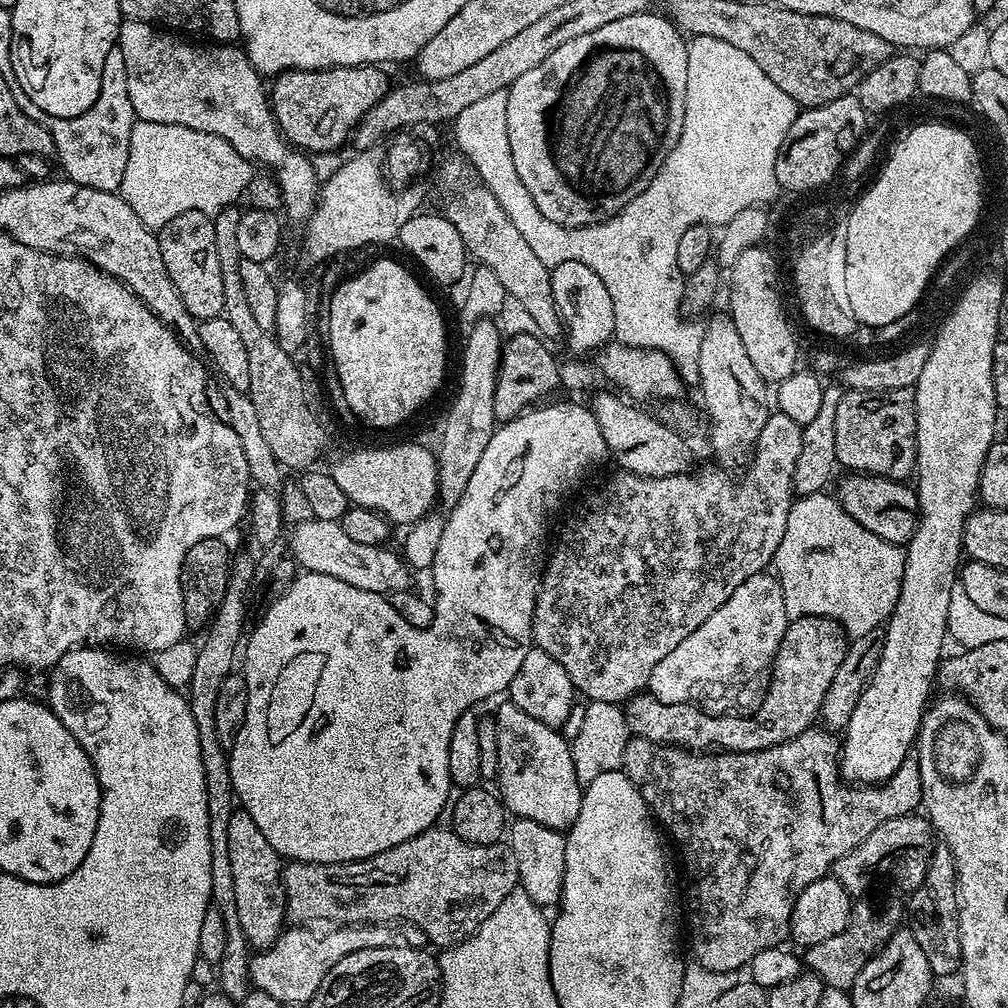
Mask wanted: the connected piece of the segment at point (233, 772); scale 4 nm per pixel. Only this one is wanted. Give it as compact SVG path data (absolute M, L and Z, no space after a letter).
M301 571L297 575L296 581L282 595L275 597L271 603L272 605L265 610L264 617L257 622L256 629L252 632L252 637L250 635L247 637L246 643L242 648L242 662L244 658L242 675L248 687L246 718L244 719L242 730L238 730L238 738L232 743L232 747L227 753L229 774L232 779L232 791L235 799L238 801L239 807L246 814L250 814L250 818L254 818L254 823L258 826L258 830L262 830L262 838L266 838L266 842L270 842L270 846L274 846L274 850L281 858L287 858L289 861L314 862L315 864L349 864L352 860L365 860L382 850L390 850L394 846L398 846L402 842L414 838L419 832L425 832L427 828L433 827L439 821L436 819L443 812L445 815L446 809L450 804L448 791L453 791L454 788L452 779L448 773L450 730L454 730L454 722L458 722L461 714L476 706L472 704L478 703L479 700L484 702L489 699L488 672L508 672L508 676L518 674L518 666L522 666L520 652L516 652L516 648L484 648L484 652L480 652L480 648L464 648L464 644L460 644L460 648L456 648L456 640L432 640L432 636L426 635L424 629L412 628L410 622L406 622L406 618L402 618L402 614L398 614L398 610L394 610L392 601L387 595L360 590L357 586L350 586L346 581L335 580L327 574Z

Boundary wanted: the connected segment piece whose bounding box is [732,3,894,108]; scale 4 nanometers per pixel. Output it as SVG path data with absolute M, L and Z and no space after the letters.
M775 3L771 8L740 8L740 24L732 32L732 40L736 40L738 50L757 60L804 108L817 108L845 95L849 91L848 68L860 78L894 56L892 44L886 38L878 38L878 34L859 32L850 22L838 18L798 14Z

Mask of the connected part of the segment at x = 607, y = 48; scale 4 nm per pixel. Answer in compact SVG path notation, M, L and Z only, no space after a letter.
M655 11L633 14L630 17L619 18L616 22L609 22L606 26L599 26L598 29L582 34L581 37L572 38L564 45L558 46L538 66L519 76L512 83L511 88L507 89L506 130L510 142L510 154L514 158L514 170L518 178L522 178L522 186L530 190L530 198L534 198L534 206L538 206L538 210L542 210L542 214L550 218L550 222L558 222L568 228L581 228L587 224L600 224L611 216L617 216L635 196L642 194L642 190L650 186L654 174L678 142L682 134L682 122L686 118L686 66L689 45L684 44L685 37L675 23L665 15L656 15Z

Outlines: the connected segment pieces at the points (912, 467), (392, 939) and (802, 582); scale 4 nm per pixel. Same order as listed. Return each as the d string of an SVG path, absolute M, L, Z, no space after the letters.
M913 389L882 390L881 392L845 391L837 404L834 419L834 450L836 464L849 473L862 472L884 476L887 480L907 481L916 471L916 394Z
M366 924L363 926L332 926L329 932L312 932L308 926L288 926L270 947L257 951L249 962L248 978L251 987L258 992L270 994L282 1006L307 1005L310 997L322 986L322 978L346 954L367 948L390 948L397 943L396 936L388 926Z
M800 498L795 501L786 518L786 534L776 551L774 572L782 586L786 602L786 614L792 620L803 616L828 616L837 620L849 637L870 634L870 630L881 627L896 608L900 583L904 573L904 552L878 534L870 534L850 514L840 509L835 498Z

